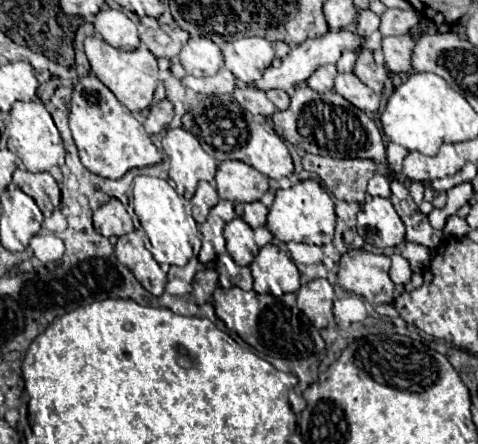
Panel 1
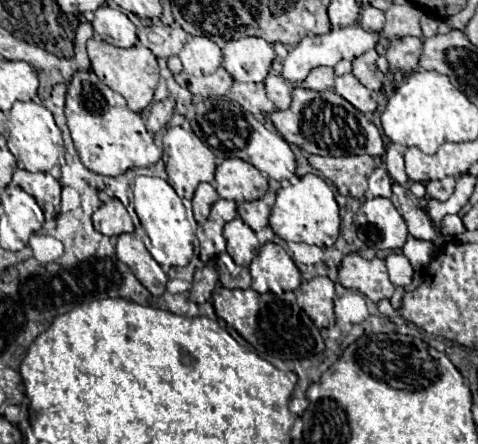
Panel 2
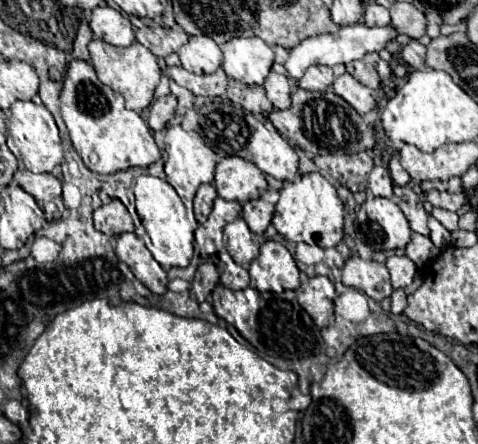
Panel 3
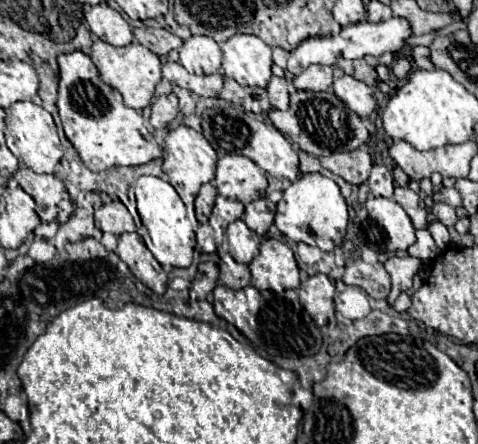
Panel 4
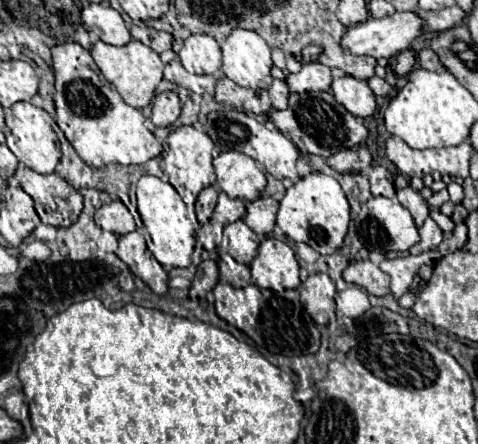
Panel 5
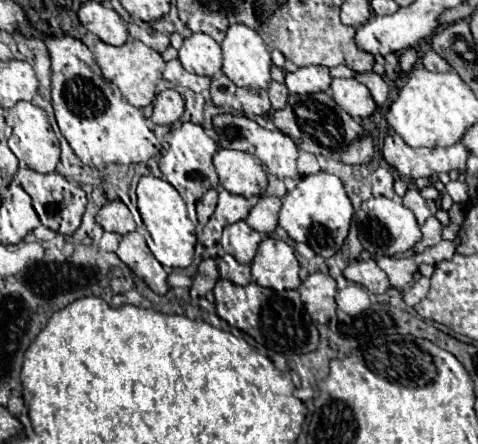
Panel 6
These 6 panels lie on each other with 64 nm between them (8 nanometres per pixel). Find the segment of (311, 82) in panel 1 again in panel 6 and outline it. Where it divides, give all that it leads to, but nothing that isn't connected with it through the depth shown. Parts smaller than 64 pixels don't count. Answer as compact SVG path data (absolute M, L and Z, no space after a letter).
M304 66L294 74L286 74L286 86L292 94L314 94L330 90L330 72L326 66Z

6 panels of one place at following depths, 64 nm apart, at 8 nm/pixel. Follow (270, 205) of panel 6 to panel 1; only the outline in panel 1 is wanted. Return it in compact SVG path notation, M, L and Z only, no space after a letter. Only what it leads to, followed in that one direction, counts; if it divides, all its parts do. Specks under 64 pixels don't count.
M250 202L250 204L236 204L234 206L236 214L240 216L242 214L242 220L246 224L250 224L252 228L258 228L258 226L264 226L266 224L266 216L268 216L268 210L262 202Z

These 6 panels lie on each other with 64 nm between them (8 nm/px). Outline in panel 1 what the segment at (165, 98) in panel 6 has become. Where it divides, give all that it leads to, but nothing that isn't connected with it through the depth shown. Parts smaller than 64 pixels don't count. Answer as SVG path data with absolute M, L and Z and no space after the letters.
M162 100L158 104L154 104L150 108L150 114L148 118L144 120L144 128L146 132L152 136L152 134L160 134L162 130L166 130L166 126L172 122L174 118L174 106L170 100Z

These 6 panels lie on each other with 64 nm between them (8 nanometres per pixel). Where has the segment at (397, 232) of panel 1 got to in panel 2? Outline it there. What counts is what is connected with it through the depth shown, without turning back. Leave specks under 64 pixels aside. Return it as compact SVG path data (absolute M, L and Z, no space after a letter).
M370 196L356 214L358 238L378 250L402 248L408 238L404 218L388 198Z

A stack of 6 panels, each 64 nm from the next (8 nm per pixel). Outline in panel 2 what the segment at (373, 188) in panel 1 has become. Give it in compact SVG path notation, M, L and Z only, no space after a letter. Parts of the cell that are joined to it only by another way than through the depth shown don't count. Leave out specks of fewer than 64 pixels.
M376 168L374 174L368 180L368 190L372 196L382 196L382 198L390 198L392 196L392 178L388 176L386 170Z

